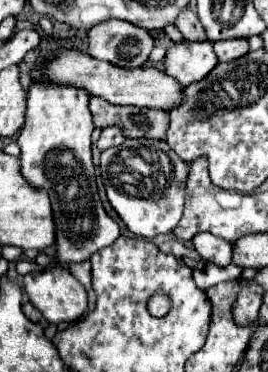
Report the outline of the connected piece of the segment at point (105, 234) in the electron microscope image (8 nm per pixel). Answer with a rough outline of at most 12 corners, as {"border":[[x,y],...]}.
{"border":[[32,84],[22,176],[52,200],[56,256],[86,262],[118,224],[96,188],[88,94]]}

